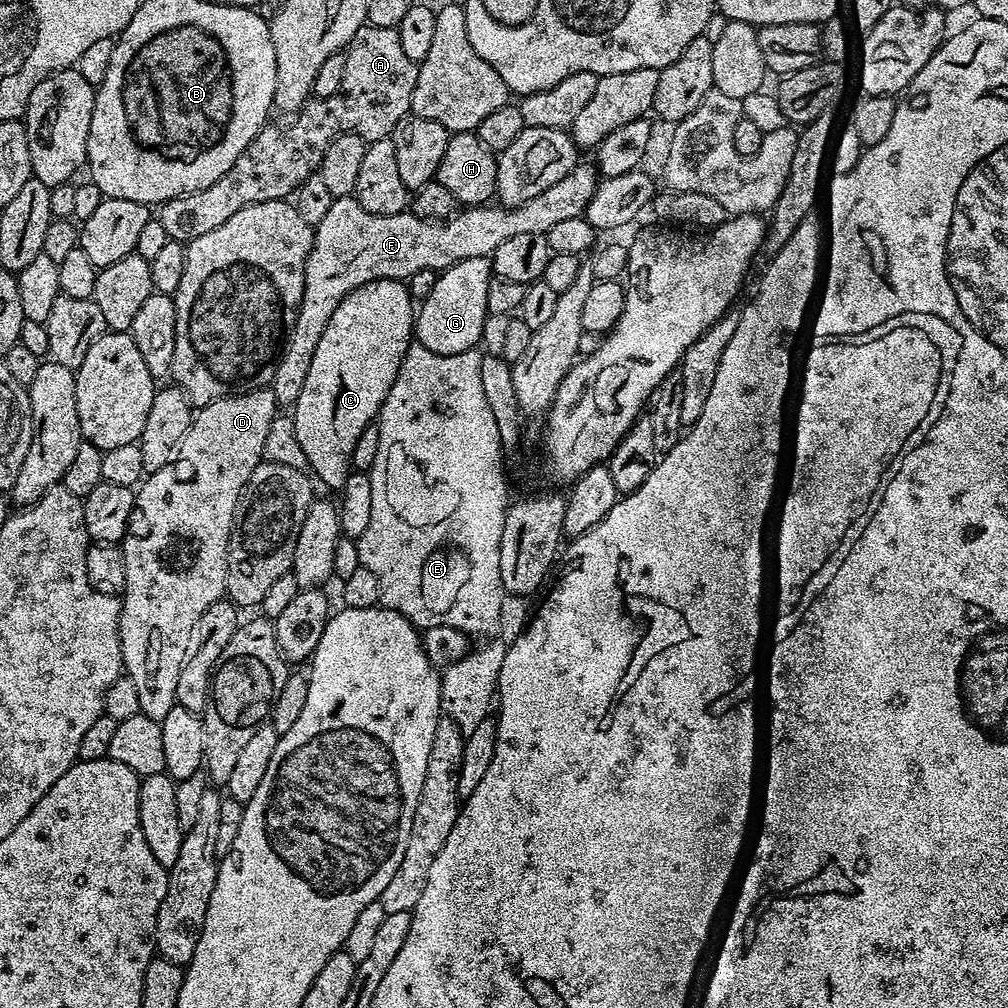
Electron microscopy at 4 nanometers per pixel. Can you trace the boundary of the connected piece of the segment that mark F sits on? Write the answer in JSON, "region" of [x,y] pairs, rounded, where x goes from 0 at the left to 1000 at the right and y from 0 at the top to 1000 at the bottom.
{"region":[[[573,161],[562,173],[562,177],[558,177],[554,181],[550,181],[550,185],[542,185],[542,188],[538,188],[538,192],[533,192],[531,196],[526,196],[526,200],[518,200],[518,204],[513,206],[501,206],[499,204],[464,204],[459,208],[453,209],[451,212],[444,215],[443,218],[418,218],[417,215],[411,213],[407,208],[402,208],[397,211],[387,212],[380,214],[379,212],[369,212],[361,208],[356,200],[353,199],[348,193],[340,194],[337,197],[330,197],[329,203],[323,210],[322,214],[314,217],[312,222],[312,233],[310,235],[310,247],[306,253],[304,260],[304,268],[302,269],[302,287],[300,288],[300,300],[296,312],[292,315],[292,323],[286,328],[286,336],[282,338],[282,347],[278,351],[278,356],[274,358],[274,366],[272,367],[272,375],[269,379],[269,387],[274,396],[275,402],[293,403],[296,399],[296,391],[300,391],[300,382],[304,380],[304,370],[308,367],[308,358],[312,355],[312,347],[315,343],[315,335],[319,335],[319,327],[323,327],[323,319],[327,319],[327,312],[331,312],[331,308],[335,308],[335,304],[339,300],[339,296],[343,296],[343,292],[347,292],[351,288],[355,288],[355,284],[363,284],[363,280],[371,280],[372,278],[400,278],[404,279],[405,276],[415,269],[419,268],[439,268],[453,262],[455,258],[462,256],[474,256],[475,254],[487,255],[490,248],[494,248],[494,244],[498,244],[498,240],[502,240],[502,236],[510,236],[510,232],[541,232],[548,224],[553,223],[554,220],[561,219],[562,216],[573,216],[579,213],[579,208],[585,196],[589,194],[589,188],[593,182],[593,171],[590,166],[587,167],[579,161]]]}

